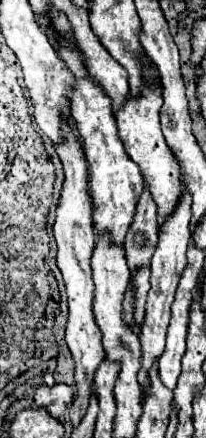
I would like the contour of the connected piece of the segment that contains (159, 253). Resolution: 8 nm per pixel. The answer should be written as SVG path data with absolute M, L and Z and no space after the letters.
M180 174L180 188L182 194L178 198L176 208L172 210L172 214L162 222L160 226L160 240L156 246L156 252L152 256L152 276L150 276L150 290L146 296L146 314L144 314L144 324L142 324L142 332L140 332L140 342L142 342L142 368L138 372L138 384L140 390L146 392L150 388L150 376L148 370L152 368L152 364L158 360L158 356L162 356L164 352L164 340L166 340L166 328L168 328L168 320L170 320L170 306L178 288L178 280L184 272L184 264L186 264L186 248L190 242L190 192L186 188L186 178L184 174Z

